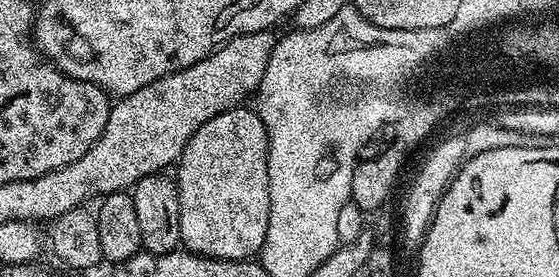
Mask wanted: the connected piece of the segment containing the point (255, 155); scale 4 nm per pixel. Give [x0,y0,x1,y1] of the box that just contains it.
[180,108,270,261]

